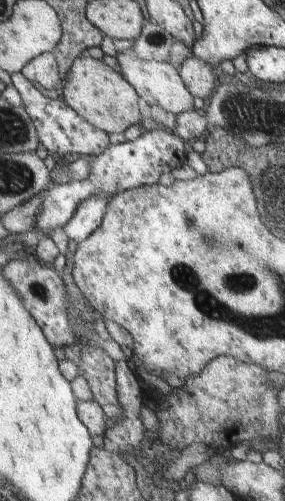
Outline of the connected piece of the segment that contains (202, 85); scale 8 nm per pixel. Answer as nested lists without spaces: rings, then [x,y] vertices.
[[[197,56],[188,57],[179,67],[180,75],[191,94],[205,101],[213,96],[211,94],[214,94],[214,90],[217,88],[217,80],[215,80],[215,72],[212,67],[206,60],[201,60]]]

